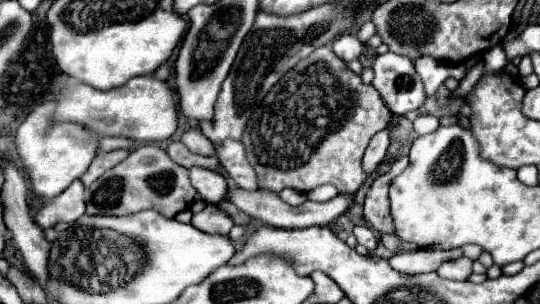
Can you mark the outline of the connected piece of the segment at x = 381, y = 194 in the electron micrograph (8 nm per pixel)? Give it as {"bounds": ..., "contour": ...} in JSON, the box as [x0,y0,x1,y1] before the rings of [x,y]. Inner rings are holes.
{"bounds":[365,157,409,233],"contour":[[[407,157],[395,159],[391,163],[391,169],[383,177],[377,177],[367,191],[365,219],[379,233],[395,233],[393,217],[389,213],[389,185],[391,185],[393,177],[397,177],[407,167],[407,163],[409,163]]]}

